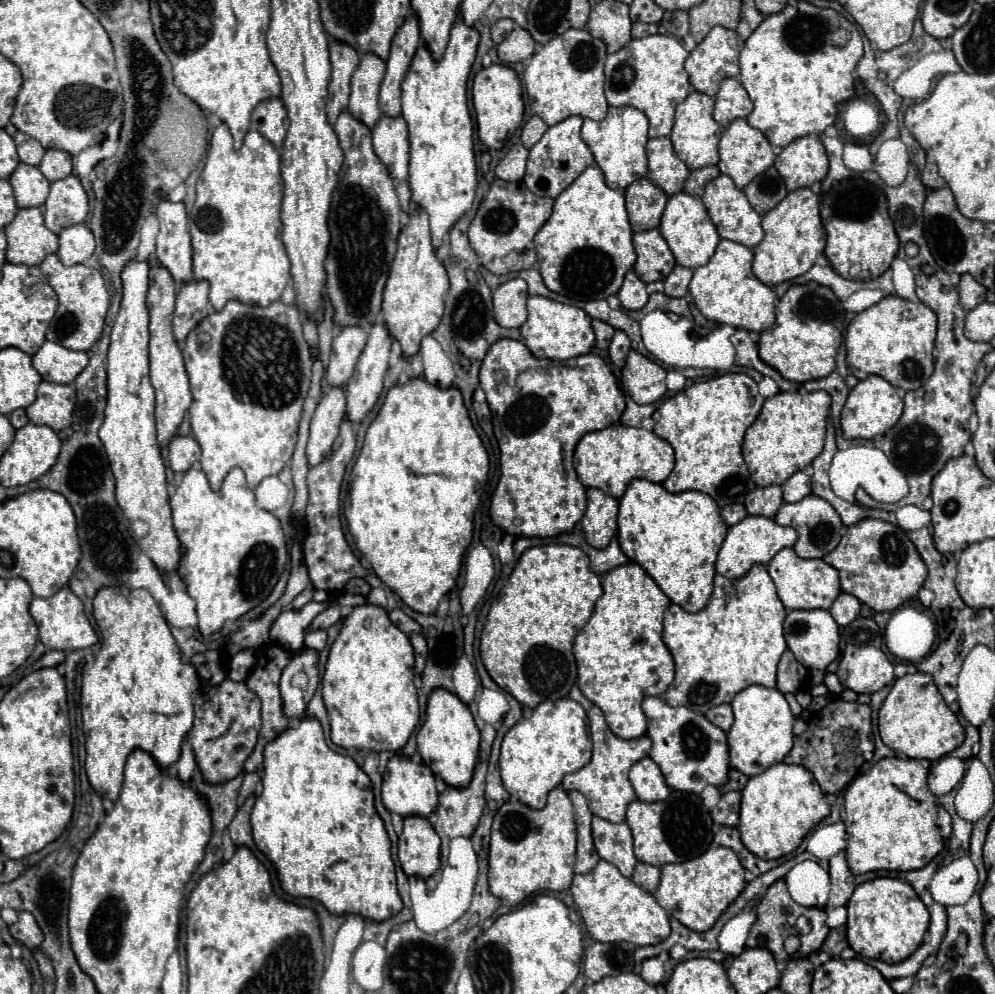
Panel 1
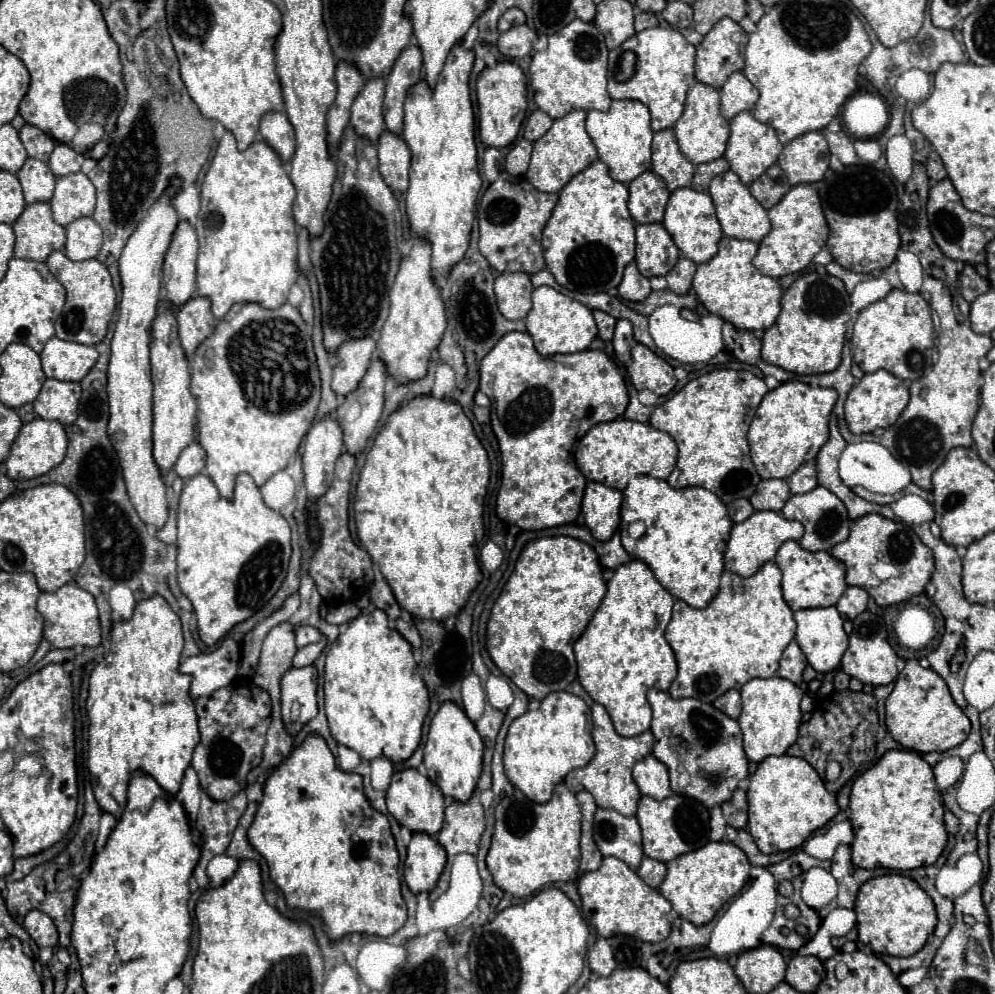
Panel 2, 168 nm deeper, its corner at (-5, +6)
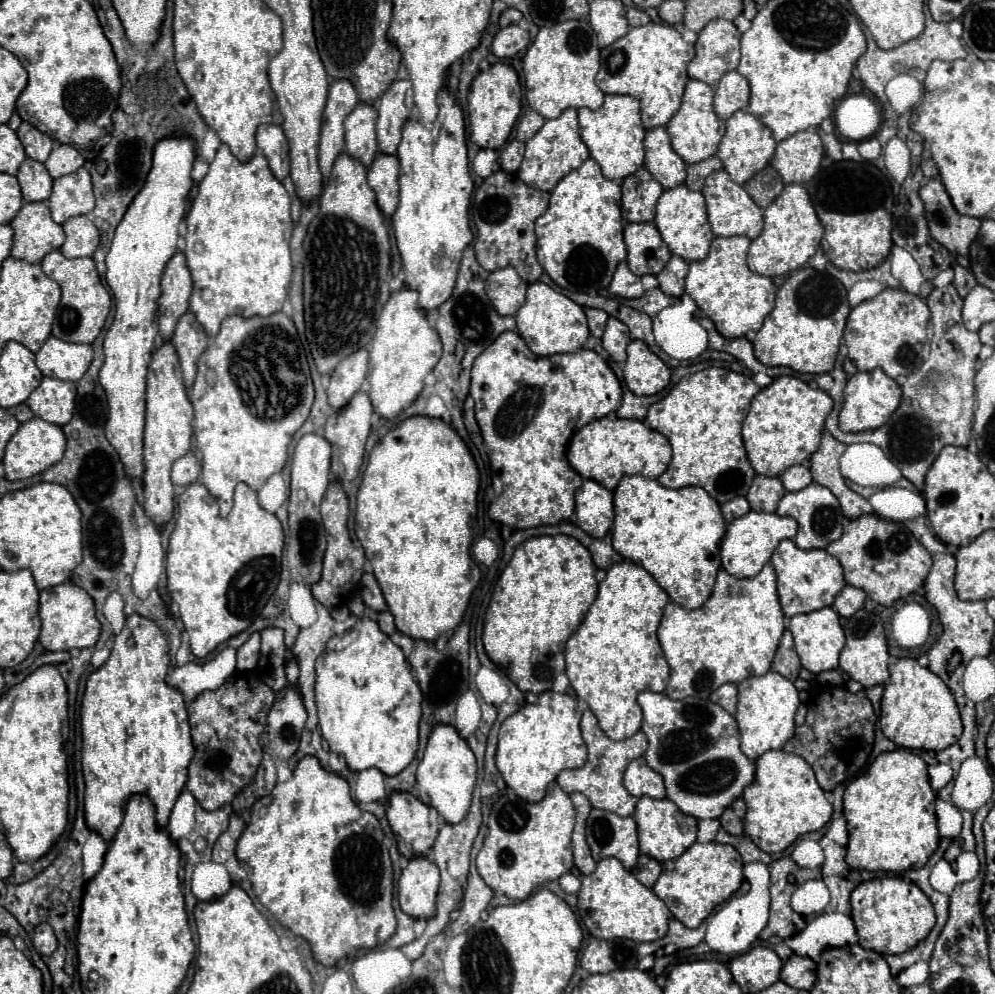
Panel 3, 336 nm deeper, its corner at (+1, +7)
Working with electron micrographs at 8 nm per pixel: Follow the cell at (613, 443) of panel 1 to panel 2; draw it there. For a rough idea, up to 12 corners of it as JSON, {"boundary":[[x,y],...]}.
{"boundary":[[614,419],[576,447],[588,481],[626,489],[632,475],[666,479],[674,439]]}

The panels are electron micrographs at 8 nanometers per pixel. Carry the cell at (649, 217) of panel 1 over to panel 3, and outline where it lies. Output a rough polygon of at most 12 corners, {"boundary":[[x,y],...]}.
{"boundary":[[646,168],[622,182],[622,218],[650,222],[662,186]]}

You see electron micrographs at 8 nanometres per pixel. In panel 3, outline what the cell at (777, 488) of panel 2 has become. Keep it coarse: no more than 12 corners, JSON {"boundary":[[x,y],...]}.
{"boundary":[[756,476],[746,498],[756,512],[776,512],[780,478]]}

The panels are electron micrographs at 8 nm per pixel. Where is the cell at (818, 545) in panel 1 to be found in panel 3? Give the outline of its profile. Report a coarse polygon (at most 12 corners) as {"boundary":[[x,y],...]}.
{"boundary":[[822,484],[786,492],[776,510],[798,522],[796,546],[826,548],[844,530]]}

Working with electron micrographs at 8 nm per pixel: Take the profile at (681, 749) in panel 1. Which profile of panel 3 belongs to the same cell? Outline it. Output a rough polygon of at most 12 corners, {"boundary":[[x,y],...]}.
{"boundary":[[638,694],[644,758],[696,820],[756,776],[734,716]]}

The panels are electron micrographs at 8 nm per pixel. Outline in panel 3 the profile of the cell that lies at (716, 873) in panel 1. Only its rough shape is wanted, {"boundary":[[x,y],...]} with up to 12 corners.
{"boundary":[[694,842],[652,890],[698,928],[742,886],[742,858]]}

